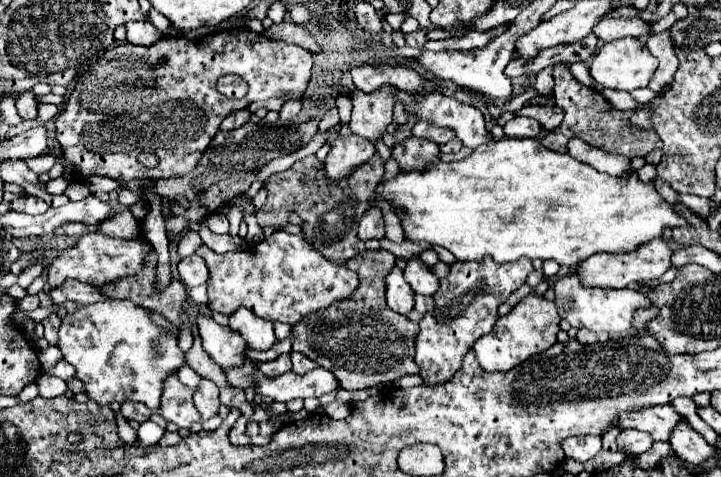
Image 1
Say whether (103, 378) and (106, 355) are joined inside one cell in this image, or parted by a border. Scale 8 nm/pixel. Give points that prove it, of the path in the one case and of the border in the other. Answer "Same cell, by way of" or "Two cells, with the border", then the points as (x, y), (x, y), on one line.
Same cell, by way of (99, 376)

